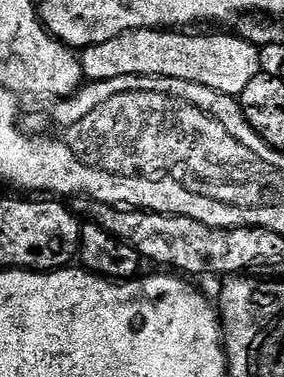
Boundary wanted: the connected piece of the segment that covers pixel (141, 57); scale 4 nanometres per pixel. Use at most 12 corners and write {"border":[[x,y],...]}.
{"border":[[126,31],[81,51],[84,80],[140,75],[238,97],[260,48],[231,35]]}

